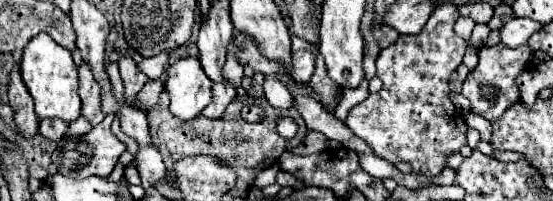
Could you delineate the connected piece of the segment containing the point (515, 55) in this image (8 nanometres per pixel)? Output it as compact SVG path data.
M503 44L491 46L491 48L481 48L479 52L479 64L475 66L475 70L471 70L463 82L463 96L467 96L471 100L471 112L479 114L487 120L495 120L499 118L511 104L519 102L521 94L519 88L515 84L517 74L527 68L531 64L531 48L529 46L519 46L519 48L507 48Z

